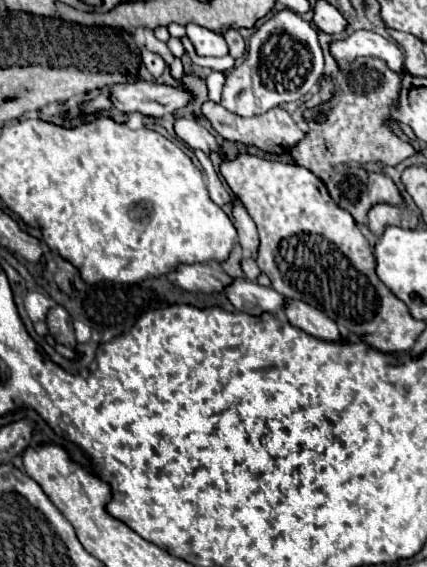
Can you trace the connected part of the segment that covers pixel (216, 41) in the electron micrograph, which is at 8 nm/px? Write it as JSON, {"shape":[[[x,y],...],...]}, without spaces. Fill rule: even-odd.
{"shape":[[[187,24],[187,36],[195,44],[197,54],[201,54],[201,56],[225,56],[225,54],[229,54],[225,38],[217,32],[211,32],[211,30],[197,26],[197,24]]]}

